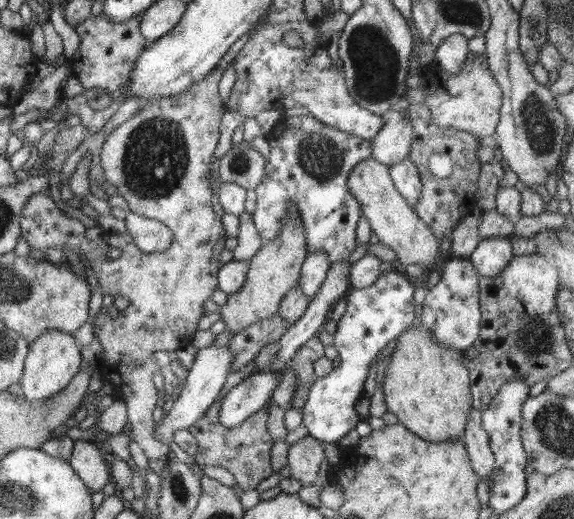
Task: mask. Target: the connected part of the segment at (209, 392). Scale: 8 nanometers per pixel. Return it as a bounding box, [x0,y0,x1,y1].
[153,345,232,447]

